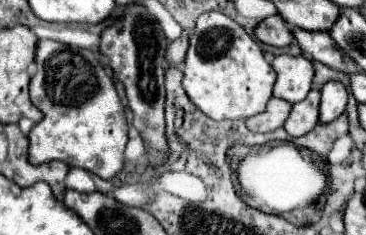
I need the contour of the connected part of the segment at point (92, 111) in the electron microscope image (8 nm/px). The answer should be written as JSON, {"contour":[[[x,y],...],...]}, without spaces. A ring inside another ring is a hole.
{"contour":[[[40,41],[36,51],[36,73],[30,81],[30,99],[44,113],[44,119],[28,133],[28,161],[32,165],[58,159],[70,167],[96,173],[102,179],[112,179],[122,169],[128,121],[122,113],[112,77],[98,65],[92,51],[86,49],[82,53],[82,49]]]}

